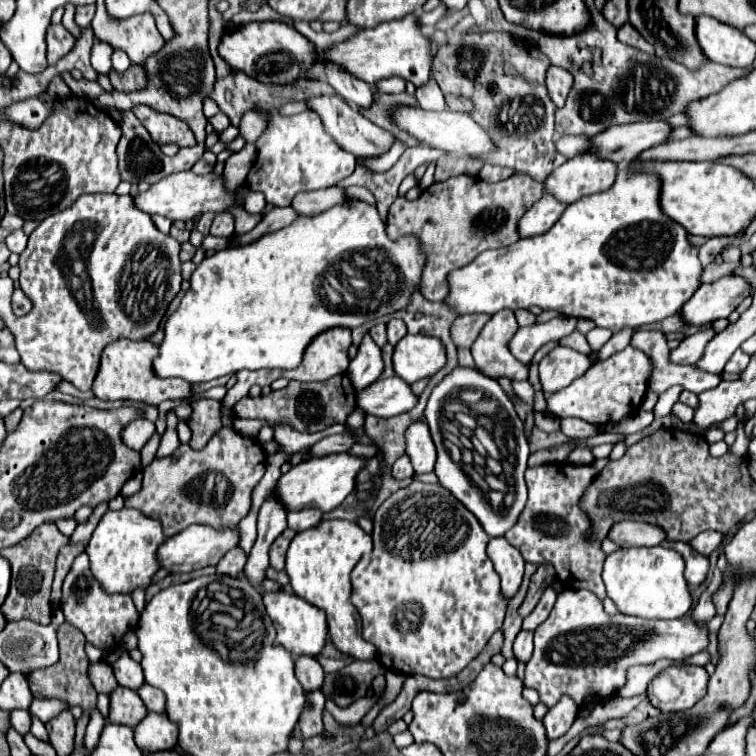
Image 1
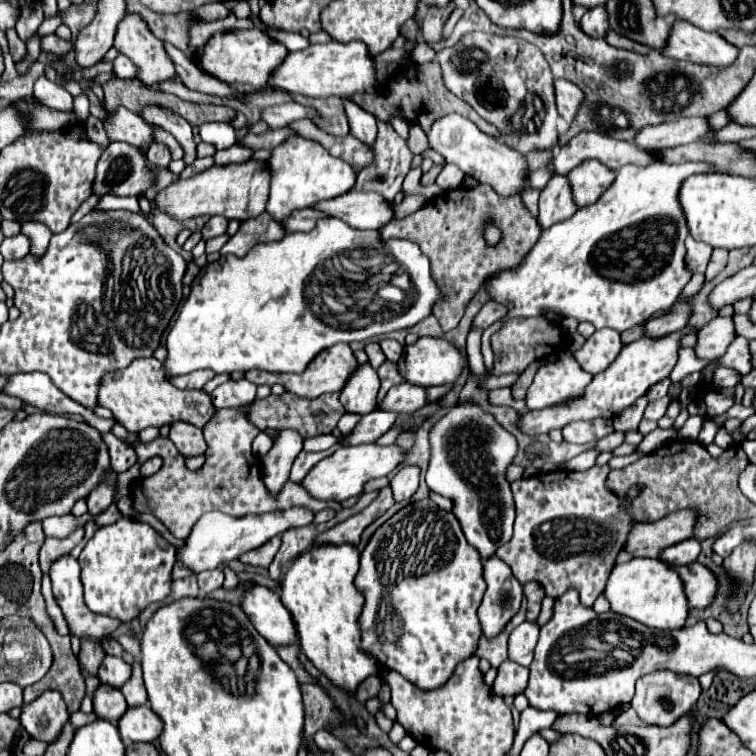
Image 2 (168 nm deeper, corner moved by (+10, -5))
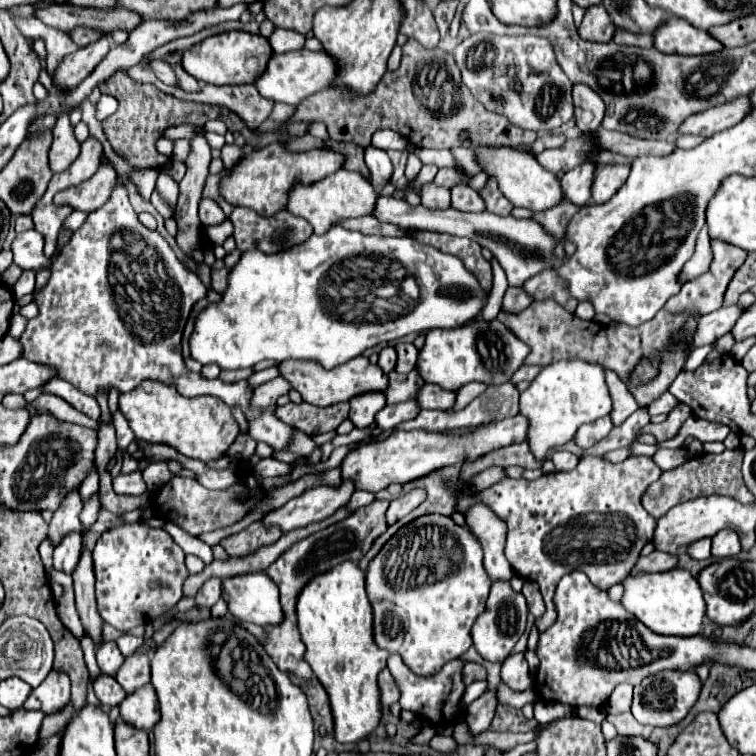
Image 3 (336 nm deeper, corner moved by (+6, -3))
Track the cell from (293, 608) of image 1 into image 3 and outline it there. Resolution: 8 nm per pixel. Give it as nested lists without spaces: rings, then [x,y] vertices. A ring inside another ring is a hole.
[[[250,572],[250,574],[222,580],[222,598],[228,604],[228,612],[242,622],[252,622],[258,626],[270,626],[282,622],[278,586],[270,582],[270,578],[266,578],[264,572]]]

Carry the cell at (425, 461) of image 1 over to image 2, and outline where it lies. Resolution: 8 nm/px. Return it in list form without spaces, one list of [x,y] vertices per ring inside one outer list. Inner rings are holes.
[[[402,466],[402,468],[398,468],[396,474],[390,480],[394,500],[396,502],[408,500],[416,492],[418,480],[420,480],[420,468],[418,466]]]

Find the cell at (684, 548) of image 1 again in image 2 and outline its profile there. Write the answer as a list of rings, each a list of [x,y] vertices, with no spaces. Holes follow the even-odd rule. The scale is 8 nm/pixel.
[[[700,562],[672,566],[672,568],[680,574],[680,580],[684,582],[684,592],[690,606],[706,608],[716,592],[716,576]]]

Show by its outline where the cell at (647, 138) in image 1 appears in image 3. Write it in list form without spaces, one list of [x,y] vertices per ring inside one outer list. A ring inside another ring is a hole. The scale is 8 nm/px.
[[[748,96],[734,98],[732,102],[726,102],[722,106],[714,106],[704,112],[692,114],[678,128],[678,134],[698,134],[698,136],[708,138],[716,132],[722,132],[722,130],[742,122],[750,112],[752,112],[752,102]]]

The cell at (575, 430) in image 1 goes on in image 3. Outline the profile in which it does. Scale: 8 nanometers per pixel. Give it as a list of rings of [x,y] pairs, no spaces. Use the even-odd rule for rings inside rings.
[[[606,416],[606,418],[600,418],[598,422],[580,426],[574,440],[576,440],[576,444],[578,444],[580,448],[586,450],[586,448],[594,446],[596,442],[600,442],[602,438],[606,438],[610,430],[612,430],[612,420],[610,420],[610,416]]]

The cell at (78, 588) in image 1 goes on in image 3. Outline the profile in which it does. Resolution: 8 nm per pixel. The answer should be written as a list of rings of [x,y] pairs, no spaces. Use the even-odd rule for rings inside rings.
[[[70,532],[62,542],[54,548],[54,568],[72,574],[74,566],[78,564],[82,552],[82,534],[80,532]]]

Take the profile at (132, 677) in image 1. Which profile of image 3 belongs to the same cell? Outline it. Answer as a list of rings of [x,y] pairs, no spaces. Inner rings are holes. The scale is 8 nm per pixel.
[[[104,642],[96,652],[96,660],[98,660],[98,666],[104,674],[114,676],[118,672],[118,668],[122,666],[124,656],[120,654],[116,642]]]

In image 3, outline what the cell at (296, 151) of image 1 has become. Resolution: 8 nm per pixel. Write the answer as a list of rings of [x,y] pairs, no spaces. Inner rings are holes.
[[[338,170],[330,174],[330,178],[324,178],[322,182],[314,182],[314,186],[294,186],[294,190],[290,192],[288,212],[308,220],[314,228],[314,234],[326,234],[340,220],[374,214],[376,198],[378,196],[374,194],[368,178],[360,176],[358,172]]]

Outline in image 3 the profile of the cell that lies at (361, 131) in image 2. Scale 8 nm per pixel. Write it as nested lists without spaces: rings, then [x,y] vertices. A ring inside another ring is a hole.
[[[374,146],[366,148],[366,166],[370,170],[370,184],[374,186],[374,192],[380,194],[382,188],[390,182],[392,178],[392,162],[384,150],[378,150]]]

